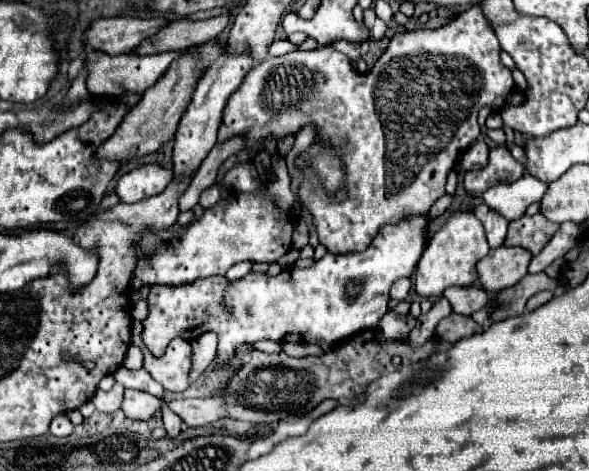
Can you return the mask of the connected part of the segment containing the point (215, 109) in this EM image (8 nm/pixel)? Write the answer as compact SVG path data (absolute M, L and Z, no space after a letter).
M224 49L220 53L220 57L206 69L206 73L202 75L200 83L196 85L196 91L192 95L192 101L188 105L188 109L184 111L178 131L176 131L176 143L174 143L174 175L184 175L190 171L196 171L200 167L200 163L204 161L204 157L210 153L210 149L216 145L216 135L218 135L218 127L222 123L222 111L230 99L230 95L234 91L240 89L240 85L244 83L244 77L248 75L248 71L254 67L254 59L250 53L228 53L228 49Z

